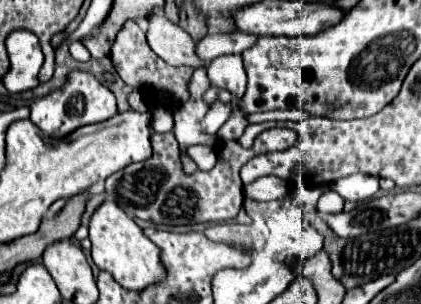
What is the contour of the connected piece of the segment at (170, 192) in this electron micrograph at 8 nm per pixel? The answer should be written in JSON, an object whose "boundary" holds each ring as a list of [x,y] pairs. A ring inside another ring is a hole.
{"boundary":[[[271,128],[261,132],[253,142],[253,148],[245,149],[231,140],[219,146],[217,164],[209,172],[197,170],[187,176],[181,172],[179,146],[173,134],[153,134],[153,156],[139,164],[129,164],[121,172],[115,172],[105,180],[105,192],[109,198],[131,218],[151,220],[155,224],[191,224],[191,222],[223,222],[237,216],[243,204],[243,184],[239,178],[241,166],[257,154],[287,150],[295,144],[297,136],[289,128]]]}

